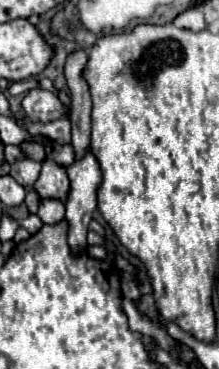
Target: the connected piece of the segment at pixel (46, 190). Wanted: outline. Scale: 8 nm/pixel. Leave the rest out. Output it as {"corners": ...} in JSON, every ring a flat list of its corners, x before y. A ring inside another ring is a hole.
{"corners":[[44,159,42,161,42,173,38,177,38,181,34,183,34,189,38,191,38,195,44,197,56,197,56,199,66,199,66,191,68,191,70,183,68,183,68,175,66,169,56,165,52,159]]}

